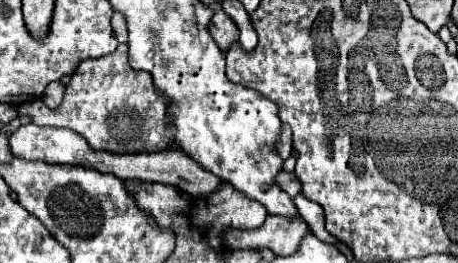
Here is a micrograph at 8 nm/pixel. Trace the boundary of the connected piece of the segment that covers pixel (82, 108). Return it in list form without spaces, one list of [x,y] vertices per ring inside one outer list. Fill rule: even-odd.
[[[119,44],[113,54],[81,62],[65,88],[59,108],[51,110],[41,100],[33,100],[21,104],[19,114],[29,114],[39,126],[69,128],[81,134],[93,150],[133,154],[169,148],[169,144],[175,140],[175,126],[169,116],[169,100],[157,92],[149,72],[133,70],[129,66],[127,50],[127,44]],[[115,144],[127,146],[127,150],[119,150]]]

